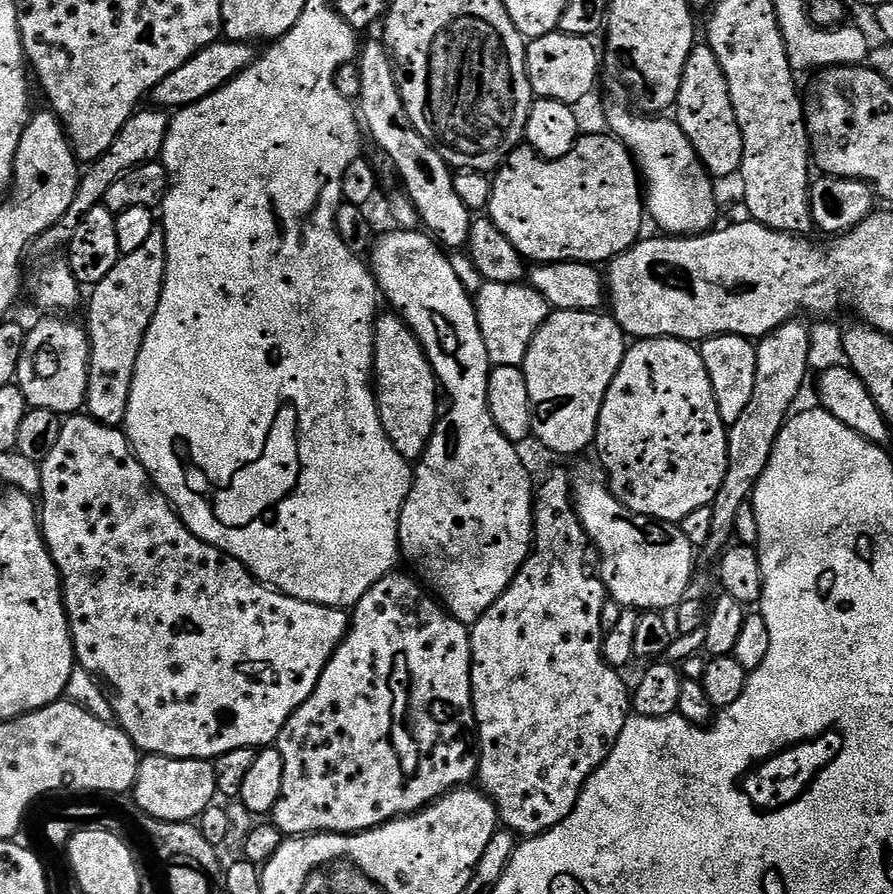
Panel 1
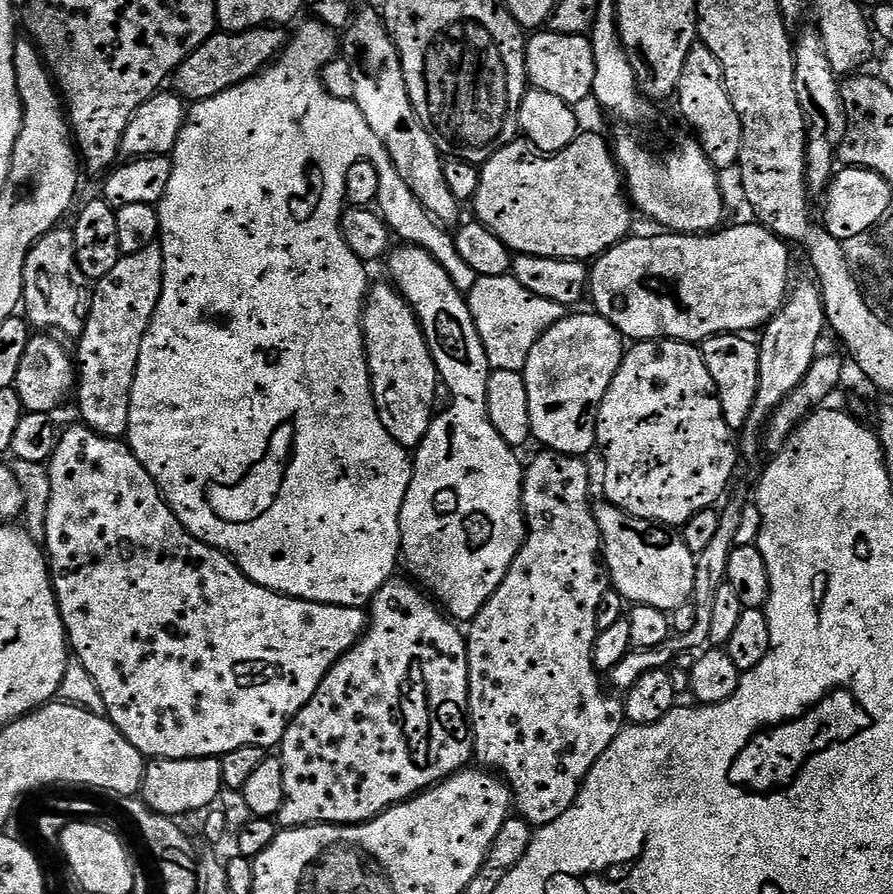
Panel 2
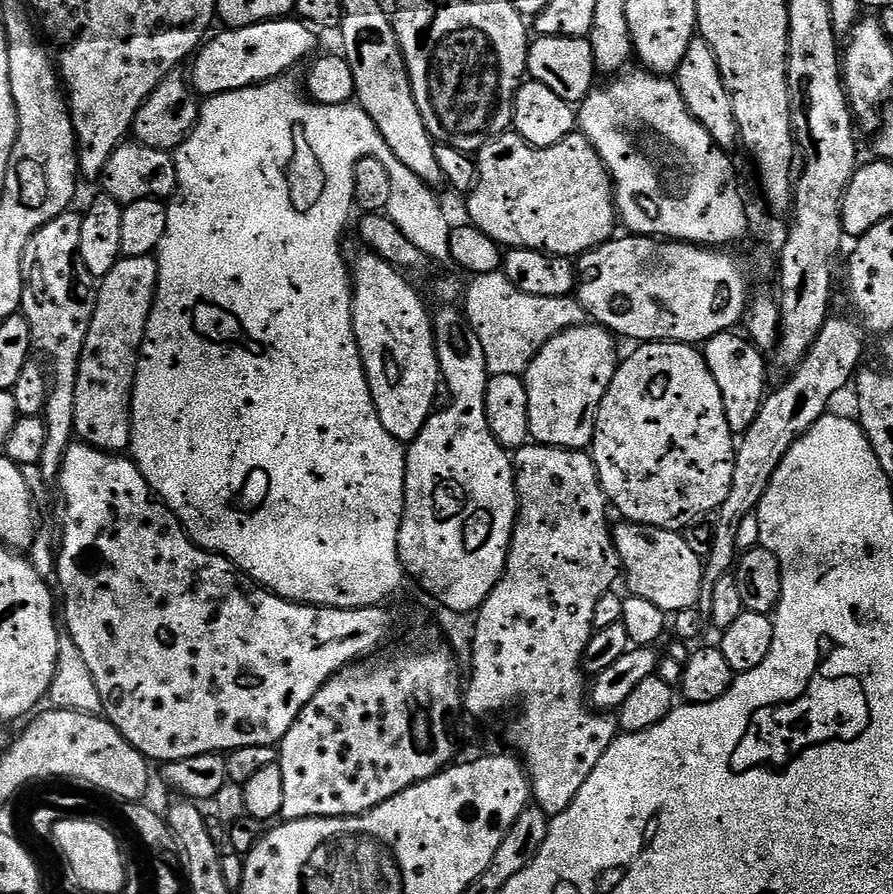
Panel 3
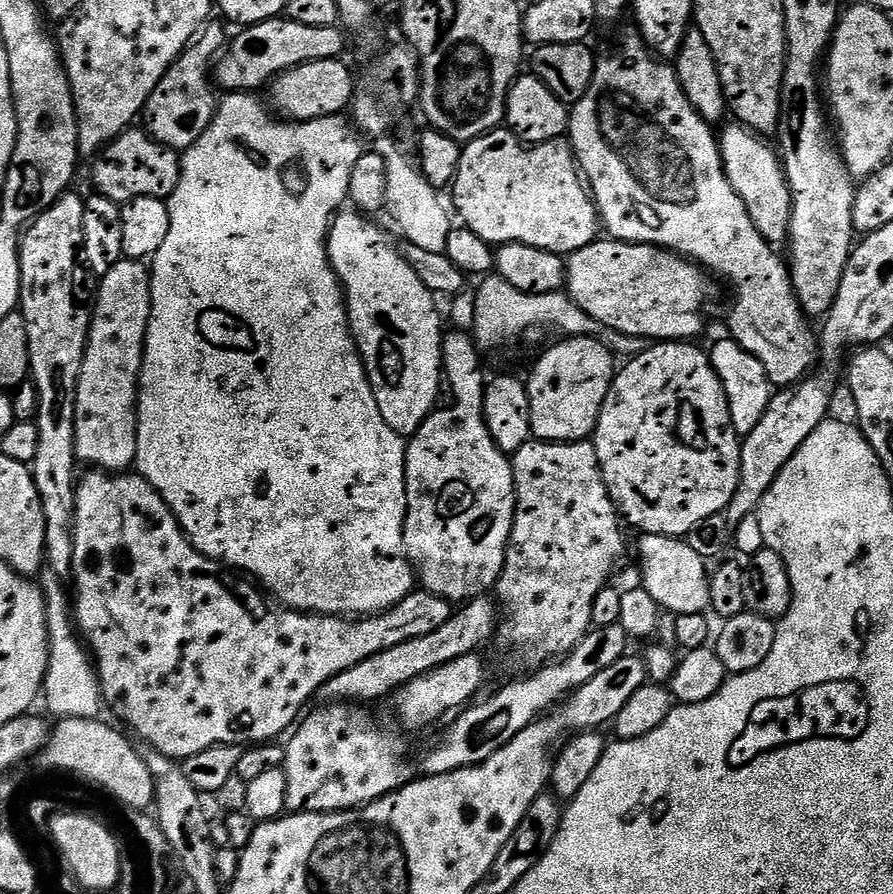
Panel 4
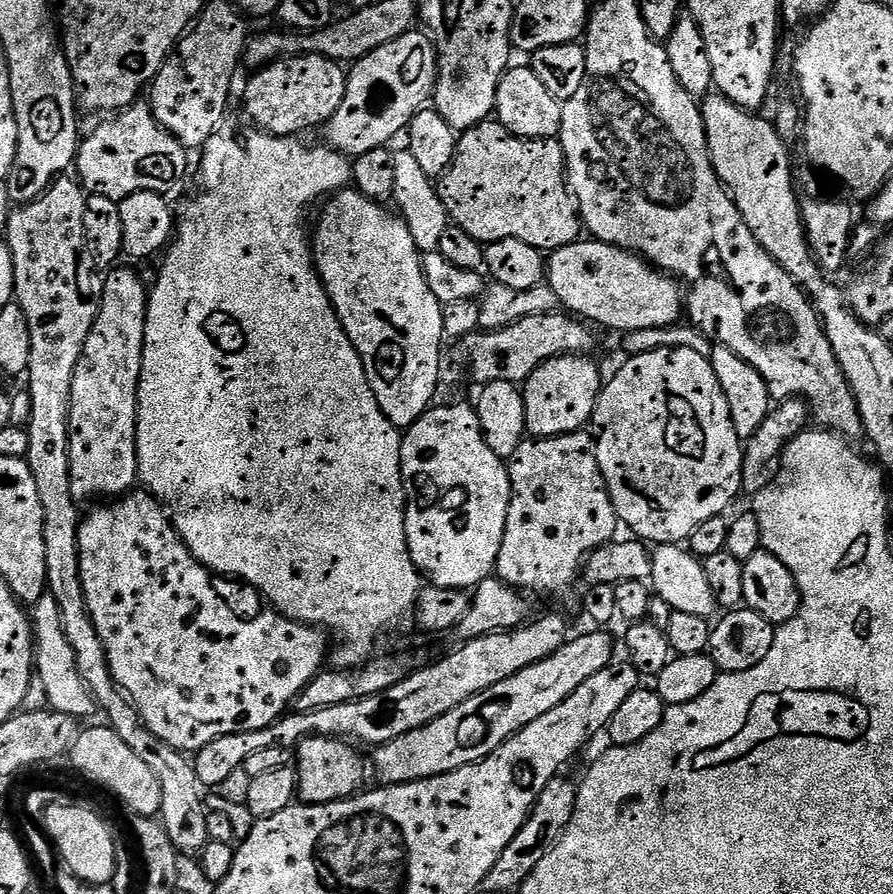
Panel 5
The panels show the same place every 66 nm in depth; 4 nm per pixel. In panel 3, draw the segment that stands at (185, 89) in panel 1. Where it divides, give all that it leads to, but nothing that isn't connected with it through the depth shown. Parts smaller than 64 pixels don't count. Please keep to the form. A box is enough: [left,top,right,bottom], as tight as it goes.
[190,18,318,98]

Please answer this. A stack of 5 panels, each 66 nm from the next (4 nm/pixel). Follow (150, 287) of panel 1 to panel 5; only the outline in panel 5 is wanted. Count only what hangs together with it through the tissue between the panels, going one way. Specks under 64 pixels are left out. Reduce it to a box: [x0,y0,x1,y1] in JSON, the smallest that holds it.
[68,266,149,498]

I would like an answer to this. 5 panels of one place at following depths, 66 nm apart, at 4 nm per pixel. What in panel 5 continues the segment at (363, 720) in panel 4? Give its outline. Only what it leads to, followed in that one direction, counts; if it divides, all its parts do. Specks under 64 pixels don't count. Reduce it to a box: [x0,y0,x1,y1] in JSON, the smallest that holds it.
[294,736,366,804]

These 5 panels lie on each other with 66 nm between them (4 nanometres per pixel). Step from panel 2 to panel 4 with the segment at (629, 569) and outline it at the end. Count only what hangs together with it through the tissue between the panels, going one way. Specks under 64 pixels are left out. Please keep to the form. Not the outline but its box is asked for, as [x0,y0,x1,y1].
[640,534,710,614]

